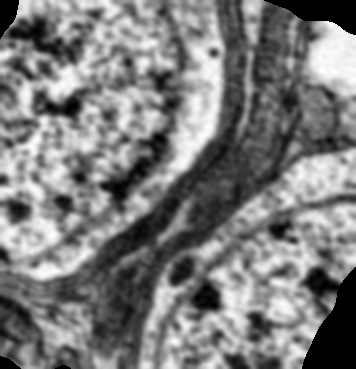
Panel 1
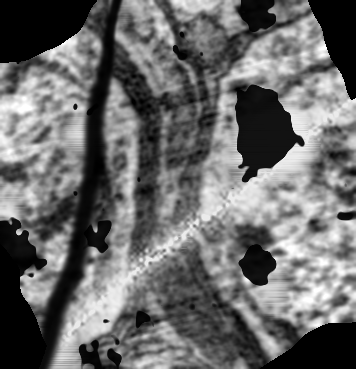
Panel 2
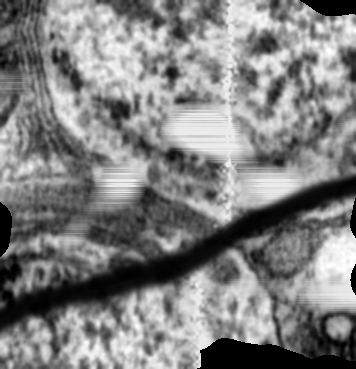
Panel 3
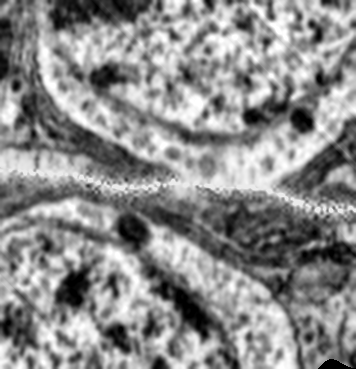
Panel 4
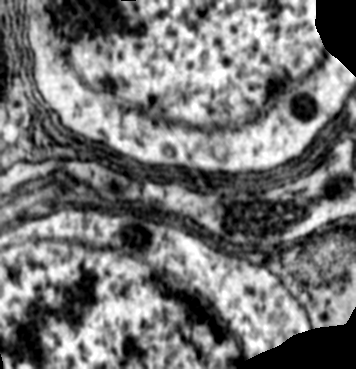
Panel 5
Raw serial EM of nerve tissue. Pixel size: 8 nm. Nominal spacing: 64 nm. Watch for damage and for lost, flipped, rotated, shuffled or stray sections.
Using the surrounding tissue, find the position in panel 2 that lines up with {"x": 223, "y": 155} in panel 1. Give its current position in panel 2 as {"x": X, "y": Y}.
{"x": 160, "y": 132}

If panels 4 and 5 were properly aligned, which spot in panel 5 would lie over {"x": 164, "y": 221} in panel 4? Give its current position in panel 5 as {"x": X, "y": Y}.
{"x": 159, "y": 223}

